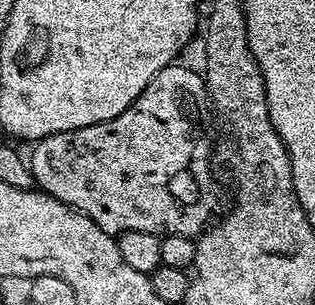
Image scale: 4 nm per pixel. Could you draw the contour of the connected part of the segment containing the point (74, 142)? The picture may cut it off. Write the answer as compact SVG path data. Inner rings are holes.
M171 64L164 67L148 84L148 88L144 88L144 92L140 92L138 99L128 108L124 108L124 112L120 112L120 116L116 116L107 122L97 122L84 128L76 128L68 132L56 132L52 136L42 138L40 141L33 143L31 150L34 151L28 154L28 165L31 172L34 173L35 183L40 187L42 193L50 194L56 200L68 204L73 210L86 214L101 230L115 236L123 234L126 230L152 232L159 236L179 234L185 238L194 238L201 235L211 225L212 219L215 217L215 215L213 216L214 209L218 206L218 194L214 191L214 178L210 175L210 162L206 159L206 153L211 153L212 146L210 142L209 144L201 142L198 138L194 138L190 142L182 136L186 136L190 132L190 110L186 107L186 102L205 103L208 93L206 90L206 79L199 71L197 74L196 71L189 70L186 66L178 65ZM188 151L190 151L190 158L182 158L182 155Z

